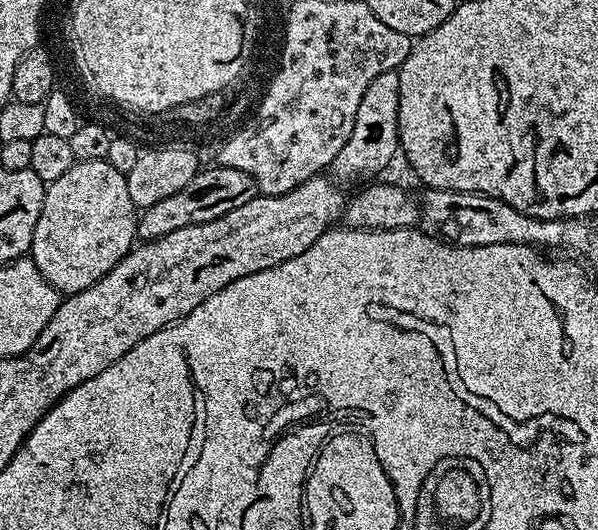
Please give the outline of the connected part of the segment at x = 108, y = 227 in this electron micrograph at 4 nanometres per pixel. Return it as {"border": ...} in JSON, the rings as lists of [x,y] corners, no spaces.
{"border":[[[106,160],[84,162],[77,161],[66,171],[66,175],[47,182],[44,191],[42,211],[34,227],[34,239],[30,256],[42,279],[50,283],[57,293],[67,295],[77,293],[102,279],[119,263],[124,256],[132,252],[136,235],[138,210],[130,199],[130,187],[127,176],[120,174]]]}

